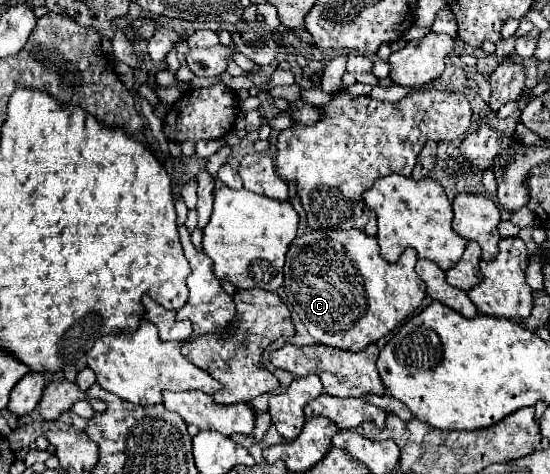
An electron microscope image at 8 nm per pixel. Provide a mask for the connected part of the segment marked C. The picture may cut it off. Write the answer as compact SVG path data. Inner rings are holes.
M350 229L350 231L306 231L302 237L296 237L288 249L288 255L286 255L286 265L284 265L284 303L292 307L294 313L298 313L300 321L306 325L308 333L316 339L316 343L320 345L328 345L328 347L336 347L336 349L346 349L346 351L362 351L366 345L370 343L376 343L380 337L388 335L392 329L396 329L408 315L412 315L420 305L422 305L422 299L426 297L426 285L424 281L416 275L414 271L414 265L416 265L416 253L414 249L406 249L400 257L398 263L388 263L380 257L380 251L378 251L378 241L376 237L368 237L364 235L362 231L356 231L356 229Z

